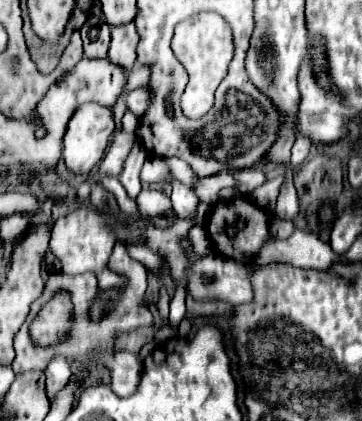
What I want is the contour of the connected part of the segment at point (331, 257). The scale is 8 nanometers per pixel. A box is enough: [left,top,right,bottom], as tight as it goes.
[260,228,342,270]

